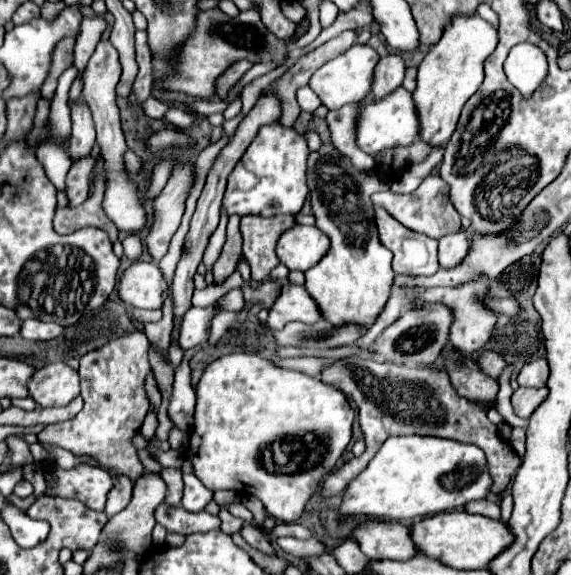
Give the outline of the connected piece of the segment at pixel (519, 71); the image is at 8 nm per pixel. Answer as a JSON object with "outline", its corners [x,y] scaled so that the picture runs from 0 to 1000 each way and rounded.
{"outline":[[[930,75],[902,78],[884,106],[884,130],[919,169],[930,165],[958,130],[954,92]]]}

